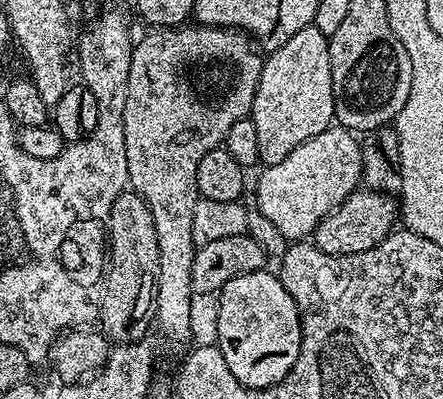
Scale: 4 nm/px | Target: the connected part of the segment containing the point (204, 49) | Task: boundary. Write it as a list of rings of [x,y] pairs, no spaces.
[[[184,24],[174,28],[155,28],[143,39],[134,43],[129,64],[129,97],[125,100],[125,156],[127,157],[127,181],[130,189],[134,190],[145,200],[149,212],[153,212],[153,228],[157,228],[157,256],[159,257],[159,275],[155,281],[155,305],[153,307],[153,322],[171,342],[191,342],[189,332],[189,304],[191,303],[191,273],[193,272],[193,256],[196,244],[193,240],[193,208],[197,208],[200,198],[197,188],[197,164],[201,164],[205,152],[220,149],[227,141],[229,128],[237,124],[237,120],[248,117],[253,104],[253,96],[257,92],[257,84],[261,80],[261,72],[265,61],[264,55],[257,49],[256,43],[248,35],[238,30],[227,30],[223,26],[200,26]]]

